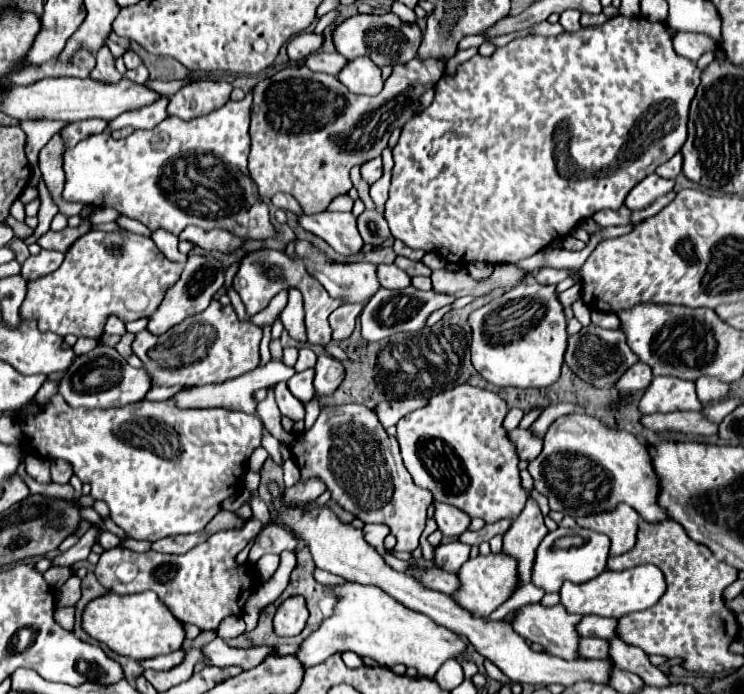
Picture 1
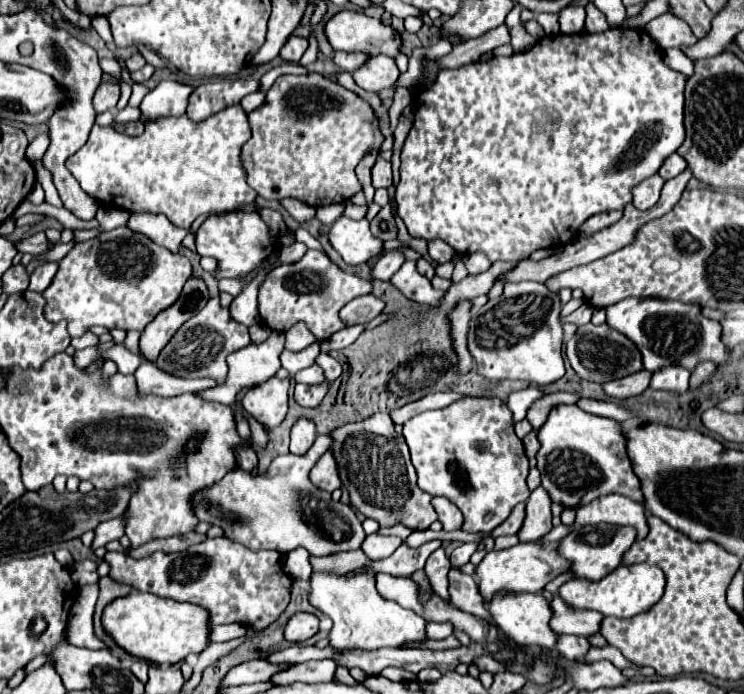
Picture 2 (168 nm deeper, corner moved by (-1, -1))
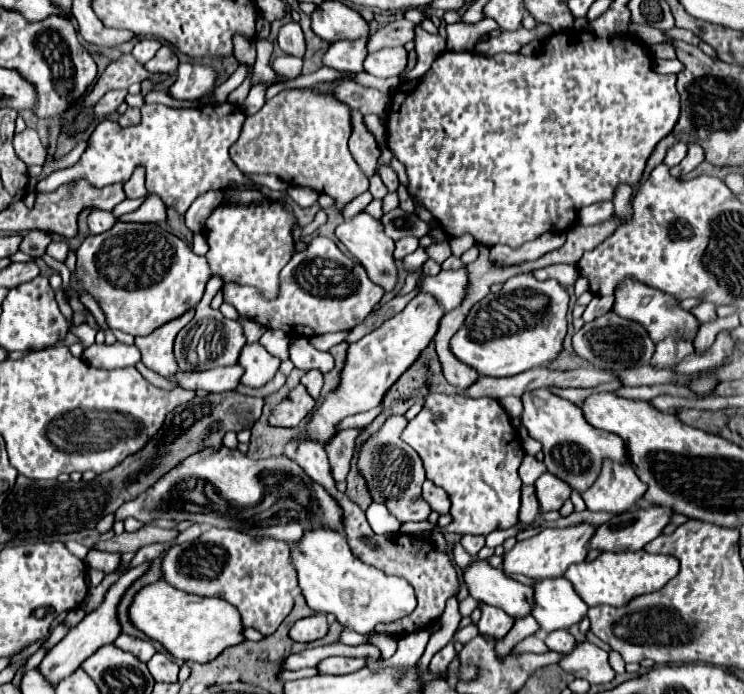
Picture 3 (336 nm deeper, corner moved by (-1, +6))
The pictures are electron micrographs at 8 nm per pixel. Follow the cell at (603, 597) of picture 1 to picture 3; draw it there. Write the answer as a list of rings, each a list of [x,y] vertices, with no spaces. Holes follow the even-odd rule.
[[[645,550],[637,552],[603,552],[591,562],[581,562],[569,566],[565,572],[565,578],[573,584],[575,592],[583,598],[587,606],[625,606],[635,596],[651,594],[655,590],[661,590],[675,574],[679,572],[679,562],[673,556],[663,554],[647,554]]]

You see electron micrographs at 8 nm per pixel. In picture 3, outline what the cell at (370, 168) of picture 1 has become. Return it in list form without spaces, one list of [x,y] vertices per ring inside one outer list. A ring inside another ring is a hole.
[[[381,164],[379,170],[377,170],[377,174],[381,176],[381,180],[383,180],[383,184],[389,188],[389,192],[395,192],[395,190],[397,190],[399,180],[397,180],[395,170],[393,170],[389,164]]]

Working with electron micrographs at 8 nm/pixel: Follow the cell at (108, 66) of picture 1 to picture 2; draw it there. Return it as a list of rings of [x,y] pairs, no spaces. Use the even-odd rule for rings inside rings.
[[[109,81],[109,83],[101,83],[95,97],[93,97],[93,107],[95,111],[103,113],[103,111],[109,111],[109,109],[115,109],[117,101],[119,101],[119,85],[115,81]]]

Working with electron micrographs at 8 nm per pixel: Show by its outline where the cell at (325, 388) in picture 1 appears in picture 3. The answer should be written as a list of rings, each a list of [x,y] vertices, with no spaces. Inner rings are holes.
[[[293,338],[289,352],[291,352],[291,362],[295,364],[295,368],[299,368],[303,372],[317,368],[325,374],[325,372],[333,370],[333,366],[335,366],[335,358],[329,352],[315,350],[307,338]]]

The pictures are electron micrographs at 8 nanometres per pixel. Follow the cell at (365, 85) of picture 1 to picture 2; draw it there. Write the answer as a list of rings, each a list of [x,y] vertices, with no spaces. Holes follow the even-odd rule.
[[[375,55],[353,73],[353,79],[361,89],[379,93],[381,89],[391,87],[399,79],[399,69],[393,57]]]

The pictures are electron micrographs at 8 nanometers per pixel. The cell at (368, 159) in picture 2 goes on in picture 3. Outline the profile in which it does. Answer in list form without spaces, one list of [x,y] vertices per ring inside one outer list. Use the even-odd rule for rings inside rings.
[[[353,110],[351,116],[353,116],[353,134],[349,138],[349,150],[355,158],[355,162],[361,166],[363,174],[367,178],[371,178],[377,170],[377,160],[381,156],[381,150],[375,142],[373,132],[369,132],[369,128],[365,126],[363,114]]]

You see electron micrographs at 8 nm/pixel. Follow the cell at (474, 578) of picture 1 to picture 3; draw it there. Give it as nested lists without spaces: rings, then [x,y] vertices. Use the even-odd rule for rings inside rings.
[[[579,524],[579,526],[571,526],[571,528],[545,528],[537,536],[521,540],[511,550],[507,550],[503,554],[501,568],[507,576],[523,574],[523,576],[537,578],[537,580],[563,576],[571,564],[579,564],[585,560],[587,542],[593,536],[593,530],[595,530],[595,526],[589,526],[589,524]]]

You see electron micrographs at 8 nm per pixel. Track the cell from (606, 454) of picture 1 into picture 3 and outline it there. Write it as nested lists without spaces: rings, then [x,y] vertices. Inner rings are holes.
[[[533,390],[529,394],[523,394],[523,406],[525,408],[521,422],[529,430],[529,436],[543,444],[543,462],[547,466],[547,472],[563,478],[563,482],[569,482],[575,492],[583,494],[597,480],[605,458],[627,464],[627,450],[623,440],[617,434],[591,426],[577,404],[547,390]]]

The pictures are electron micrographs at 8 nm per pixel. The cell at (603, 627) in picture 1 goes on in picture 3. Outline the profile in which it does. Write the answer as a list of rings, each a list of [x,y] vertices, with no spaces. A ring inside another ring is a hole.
[[[545,578],[535,586],[535,608],[531,616],[545,632],[579,624],[589,606],[579,598],[565,578]]]

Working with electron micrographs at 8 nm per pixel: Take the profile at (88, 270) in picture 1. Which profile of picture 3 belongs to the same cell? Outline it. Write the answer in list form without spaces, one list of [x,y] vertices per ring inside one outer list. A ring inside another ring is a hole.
[[[117,222],[103,234],[89,234],[77,250],[71,290],[77,298],[87,292],[101,306],[107,326],[133,336],[151,334],[161,324],[197,306],[211,278],[209,264],[181,238],[157,224]]]

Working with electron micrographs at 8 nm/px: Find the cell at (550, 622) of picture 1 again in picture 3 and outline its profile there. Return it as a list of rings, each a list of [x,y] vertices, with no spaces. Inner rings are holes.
[[[475,560],[465,570],[463,582],[475,600],[501,608],[513,620],[525,618],[533,610],[533,588],[491,568],[485,560]]]

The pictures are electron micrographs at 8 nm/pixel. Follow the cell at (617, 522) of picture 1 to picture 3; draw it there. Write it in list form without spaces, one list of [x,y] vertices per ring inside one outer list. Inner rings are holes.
[[[607,460],[595,484],[581,496],[587,510],[621,514],[643,496],[643,490],[645,484],[637,478],[629,464],[615,464]]]

